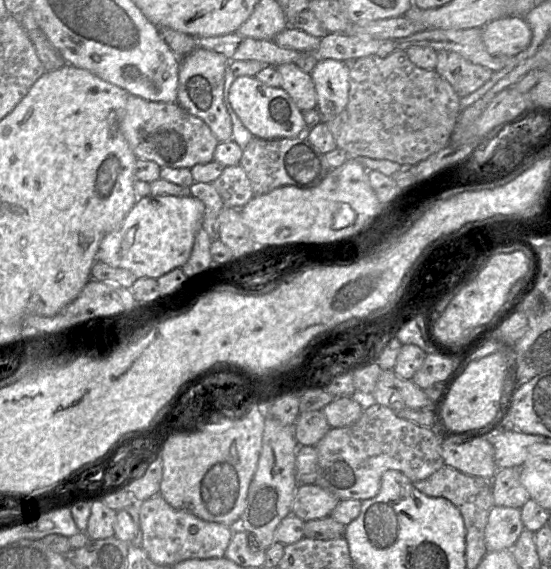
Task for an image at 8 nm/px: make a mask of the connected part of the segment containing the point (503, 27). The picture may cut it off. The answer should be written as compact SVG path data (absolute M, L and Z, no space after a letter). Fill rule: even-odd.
M502 17L482 27L482 38L489 53L515 56L530 45L532 31L523 17Z

